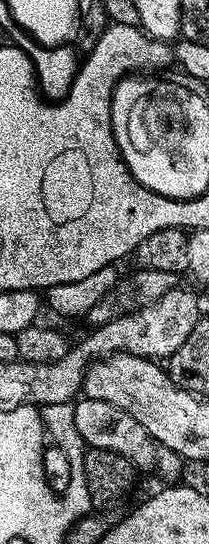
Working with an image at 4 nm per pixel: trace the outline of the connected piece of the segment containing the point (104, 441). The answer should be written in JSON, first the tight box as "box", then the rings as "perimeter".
{"box":[73,397,185,481],"perimeter":[[[86,397],[80,398],[74,406],[73,421],[88,448],[121,453],[121,457],[125,457],[140,472],[156,471],[161,478],[167,479],[163,481],[178,480],[175,478],[182,473],[185,467],[184,460],[180,459],[177,453],[173,453],[173,449],[154,439],[145,429],[145,425],[129,417],[125,409],[117,409],[117,405],[109,405],[109,401],[97,401]]]}

